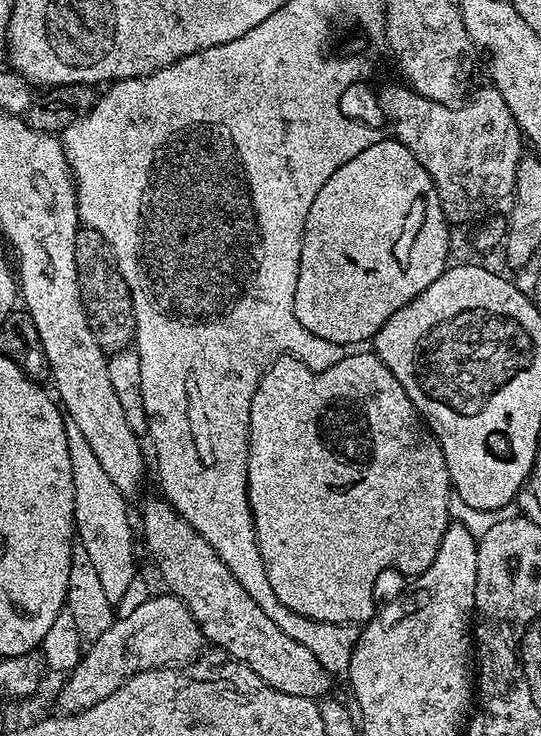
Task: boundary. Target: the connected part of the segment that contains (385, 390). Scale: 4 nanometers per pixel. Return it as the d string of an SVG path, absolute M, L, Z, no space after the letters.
M356 350L353 354L345 354L342 362L338 362L338 366L330 366L313 370L307 368L301 360L293 358L291 355L281 356L279 360L275 360L267 370L264 371L264 377L258 382L258 390L254 390L254 398L250 402L250 426L248 427L248 505L252 511L252 521L254 522L254 530L256 531L256 541L258 542L258 550L262 554L262 562L266 566L266 578L270 580L270 587L274 590L274 594L278 594L278 602L282 602L282 606L290 606L290 610L294 610L298 614L302 614L311 620L318 622L326 622L327 624L354 624L363 626L376 615L378 611L378 603L372 597L372 587L376 584L376 579L383 574L387 568L393 568L396 572L401 572L404 576L415 578L421 572L425 572L434 562L434 554L438 554L438 546L444 537L444 531L448 528L450 517L448 515L448 498L450 495L450 481L448 479L448 467L446 466L446 458L442 454L440 444L436 441L432 431L428 429L427 423L421 420L419 414L416 413L414 402L410 402L410 398L406 394L406 390L402 388L402 382L398 382L398 378L394 378L394 374L390 374L388 367L383 364L378 357L371 351L360 352L364 350Z

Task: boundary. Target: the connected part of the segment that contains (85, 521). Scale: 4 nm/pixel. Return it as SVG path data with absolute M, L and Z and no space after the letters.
M65 419L66 442L70 450L70 470L74 474L74 518L76 519L75 535L86 546L86 555L94 566L94 571L106 593L106 598L113 602L120 601L128 585L138 575L136 556L132 553L132 535L134 529L128 524L130 508L124 504L126 498L106 478L106 470L97 468L94 450L80 436L78 426L73 420Z

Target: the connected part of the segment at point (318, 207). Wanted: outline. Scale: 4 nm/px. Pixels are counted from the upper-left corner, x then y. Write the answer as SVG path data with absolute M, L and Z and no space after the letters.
M381 138L376 144L366 146L366 150L362 150L362 154L350 158L350 162L346 162L346 166L338 166L338 170L334 170L334 174L330 174L330 178L326 178L326 186L322 186L322 190L318 190L318 198L314 198L314 206L310 206L310 214L306 218L304 237L302 238L298 286L294 290L294 314L298 318L298 322L302 322L302 326L306 326L306 330L310 330L310 334L318 334L318 338L322 338L326 342L338 342L345 346L351 346L351 344L360 346L363 345L360 344L363 340L371 341L377 330L390 318L390 314L402 310L402 306L406 306L414 297L422 294L422 290L426 290L426 286L430 282L434 282L434 278L438 278L444 273L445 268L449 267L448 231L450 231L450 225L438 202L438 190L434 186L430 174L426 174L426 170L418 162L418 158L414 158L414 154L410 154L410 150L406 150L406 146L402 146L394 138Z

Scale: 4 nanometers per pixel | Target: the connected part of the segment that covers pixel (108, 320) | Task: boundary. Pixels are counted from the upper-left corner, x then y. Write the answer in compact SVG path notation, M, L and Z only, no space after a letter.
M79 227L74 238L74 266L78 270L78 286L82 306L94 338L105 353L120 352L133 343L136 319L132 313L132 290L126 286L116 265L112 248L93 228Z

